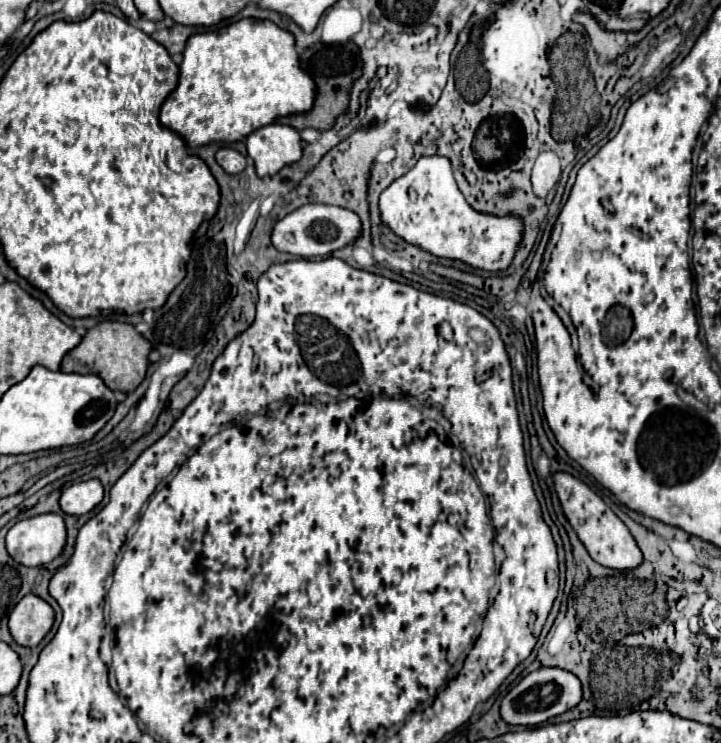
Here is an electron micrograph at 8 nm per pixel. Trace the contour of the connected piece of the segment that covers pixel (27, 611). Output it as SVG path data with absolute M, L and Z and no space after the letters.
M27 594L9 614L9 632L21 646L37 646L53 626L53 608L35 594Z

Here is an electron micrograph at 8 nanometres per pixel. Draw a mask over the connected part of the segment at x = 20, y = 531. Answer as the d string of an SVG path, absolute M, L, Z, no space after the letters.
M41 514L19 520L7 532L7 552L23 566L41 566L57 558L65 546L67 532L59 514Z

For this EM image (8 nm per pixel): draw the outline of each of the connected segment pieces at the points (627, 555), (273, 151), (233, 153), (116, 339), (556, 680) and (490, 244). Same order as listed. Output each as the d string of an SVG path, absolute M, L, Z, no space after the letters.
M557 472L555 490L559 494L559 500L561 500L561 506L569 524L575 528L579 540L585 544L587 552L591 554L595 562L613 570L633 570L643 562L643 554L635 538L631 536L629 528L613 514L613 510L587 484L573 478L571 474Z
M267 124L257 130L253 130L247 136L247 154L255 162L255 172L259 178L267 178L277 174L283 166L289 166L301 158L301 136L295 128L283 126L283 124Z
M221 148L217 154L215 154L215 160L217 164L227 172L227 174L241 174L247 166L247 160L245 156L241 156L237 150L233 148Z
M105 320L89 328L87 334L81 338L81 342L65 354L61 362L61 370L75 374L97 374L107 388L119 392L133 392L145 378L149 366L147 360L149 350L151 344L131 324Z
M539 668L527 674L501 702L501 718L513 726L537 726L549 718L555 718L573 706L577 706L583 698L581 682L575 674L563 668Z
M421 156L401 178L393 180L379 196L381 222L405 242L441 256L463 260L481 270L505 270L521 242L523 220L517 216L489 216L471 210L459 192L451 160L445 156Z

